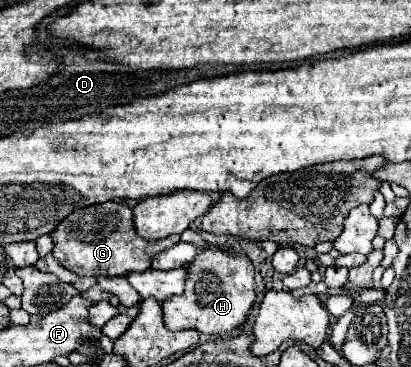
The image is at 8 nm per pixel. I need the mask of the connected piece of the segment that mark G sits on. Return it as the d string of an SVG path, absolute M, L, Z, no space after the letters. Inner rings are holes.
M107 201L99 205L91 205L87 209L79 209L71 213L65 221L59 223L55 233L53 255L55 259L67 267L69 271L85 277L125 277L127 273L147 271L157 253L179 243L179 235L171 235L165 239L143 239L137 235L133 225L131 209L119 201Z

